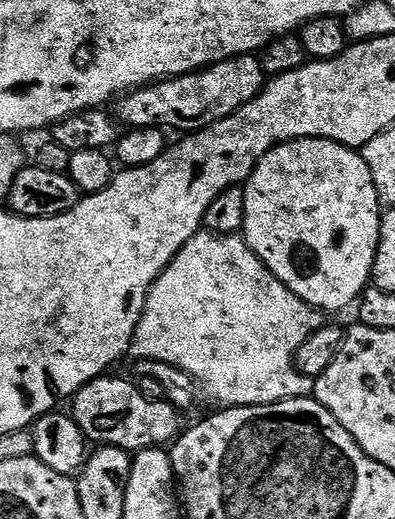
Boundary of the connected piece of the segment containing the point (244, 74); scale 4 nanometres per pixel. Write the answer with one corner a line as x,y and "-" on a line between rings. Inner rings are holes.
259,56
231,57
216,65
207,65
196,73
154,81
123,94
115,102
114,113
121,126
128,129
177,129
177,134
187,135
234,115
238,107
246,107
250,99
258,96
265,84
266,74
260,66

